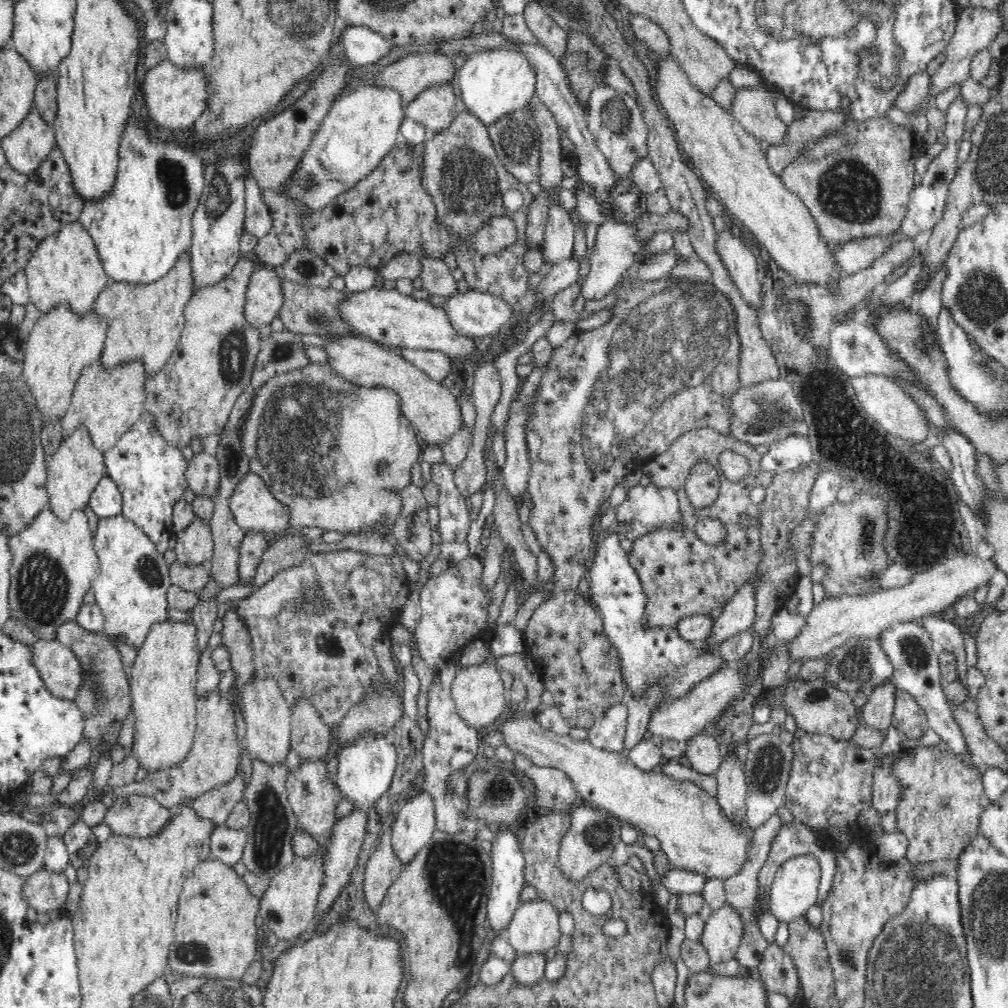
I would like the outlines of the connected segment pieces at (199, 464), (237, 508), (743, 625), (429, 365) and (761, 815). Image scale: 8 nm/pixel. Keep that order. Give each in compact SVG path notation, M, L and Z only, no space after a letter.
M205 451L200 454L194 454L194 458L190 460L186 469L187 486L192 489L196 495L206 495L213 500L215 496L215 489L219 483L219 461L214 457L207 454Z
M246 473L234 488L229 501L235 521L246 533L260 530L261 533L276 535L290 526L288 505L270 492L258 473Z
M746 582L737 591L728 604L722 607L722 612L715 618L712 630L705 640L705 648L717 650L728 638L746 632L755 620L754 583Z
M401 348L402 356L422 369L432 380L442 383L451 372L452 360L440 351Z
M778 732L760 734L747 742L748 754L744 766L747 784L745 818L754 831L762 826L778 808L785 804L785 790L791 773L793 748L780 739Z

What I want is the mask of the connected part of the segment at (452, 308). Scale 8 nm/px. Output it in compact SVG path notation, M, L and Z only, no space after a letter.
M470 290L464 293L458 292L445 300L446 304L443 308L449 313L449 319L462 333L468 336L481 337L486 334L495 334L499 332L500 328L509 326L513 322L513 308L504 299L490 293Z

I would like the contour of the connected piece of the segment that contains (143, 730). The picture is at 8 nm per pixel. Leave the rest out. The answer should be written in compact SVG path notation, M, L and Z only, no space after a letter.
M194 621L154 623L147 632L142 646L137 650L136 661L131 667L131 706L136 718L132 751L138 759L138 766L150 770L166 769L178 765L187 755L195 739L197 728L197 669L199 668L199 646L197 624Z

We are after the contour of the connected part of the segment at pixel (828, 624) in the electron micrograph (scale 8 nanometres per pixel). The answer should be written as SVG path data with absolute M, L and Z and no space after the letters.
M972 552L969 554L960 553L950 560L943 560L934 564L926 572L914 574L912 580L906 586L880 590L880 592L874 592L874 594L854 594L854 596L844 594L844 596L834 598L834 600L822 600L810 611L810 614L806 617L805 626L788 645L789 660L806 663L809 660L824 659L826 654L834 651L839 645L843 645L850 637L871 639L878 637L893 624L911 624L912 621L921 620L924 616L942 615L942 612L946 611L950 604L954 604L964 596L971 595L978 587L990 584L990 579L996 572L998 572L998 567L996 567L994 561L982 560Z

